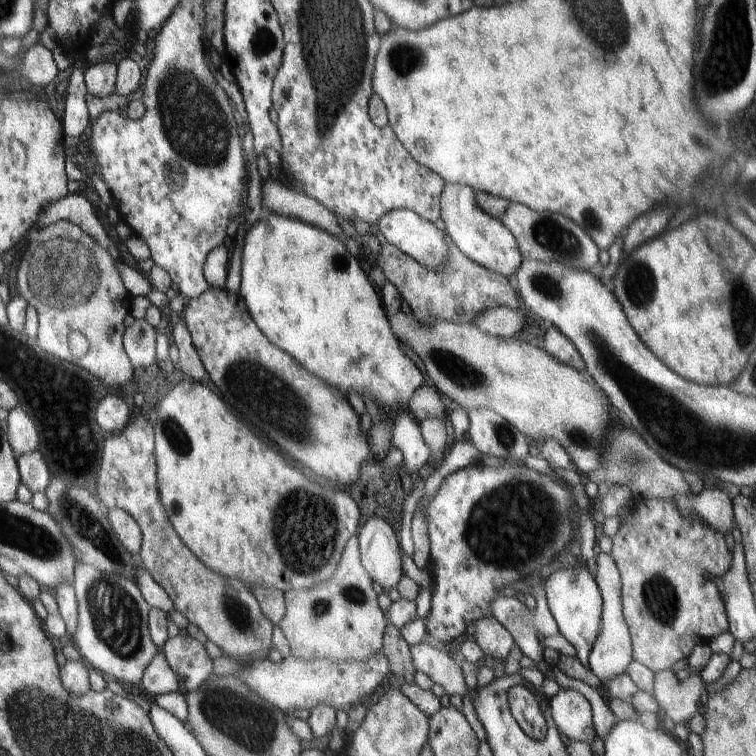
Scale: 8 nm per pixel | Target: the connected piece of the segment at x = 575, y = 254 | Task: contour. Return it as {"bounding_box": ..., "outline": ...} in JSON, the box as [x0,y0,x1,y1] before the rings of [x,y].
{"bounding_box":[500,201,600,273],"outline":[[[510,201],[504,216],[500,218],[500,222],[516,238],[523,258],[543,263],[564,261],[568,268],[574,268],[580,272],[594,273],[600,268],[598,261],[600,249],[596,243],[578,224],[562,214],[552,211],[536,212],[523,204]]]}

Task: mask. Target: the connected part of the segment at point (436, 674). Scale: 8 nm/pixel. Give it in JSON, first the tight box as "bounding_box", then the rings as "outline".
{"bounding_box":[409,642,468,697],"outline":[[[426,642],[409,646],[409,648],[416,671],[424,672],[432,682],[440,684],[449,696],[458,694],[462,697],[468,694],[468,686],[464,680],[467,675],[450,658],[448,651],[438,650]]]}

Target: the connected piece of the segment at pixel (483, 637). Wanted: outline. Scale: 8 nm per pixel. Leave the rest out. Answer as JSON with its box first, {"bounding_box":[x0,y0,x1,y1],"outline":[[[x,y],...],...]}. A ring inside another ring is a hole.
{"bounding_box":[473,616,515,662],"outline":[[[494,616],[480,618],[474,622],[474,626],[476,626],[476,632],[473,636],[483,653],[505,662],[515,643],[510,632]]]}

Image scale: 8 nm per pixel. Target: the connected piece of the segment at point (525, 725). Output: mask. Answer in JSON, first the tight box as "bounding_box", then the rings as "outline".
{"bounding_box":[507,686,546,740],"outline":[[[511,686],[507,692],[507,703],[518,726],[532,740],[546,738],[546,718],[538,704],[538,698],[527,686]]]}

